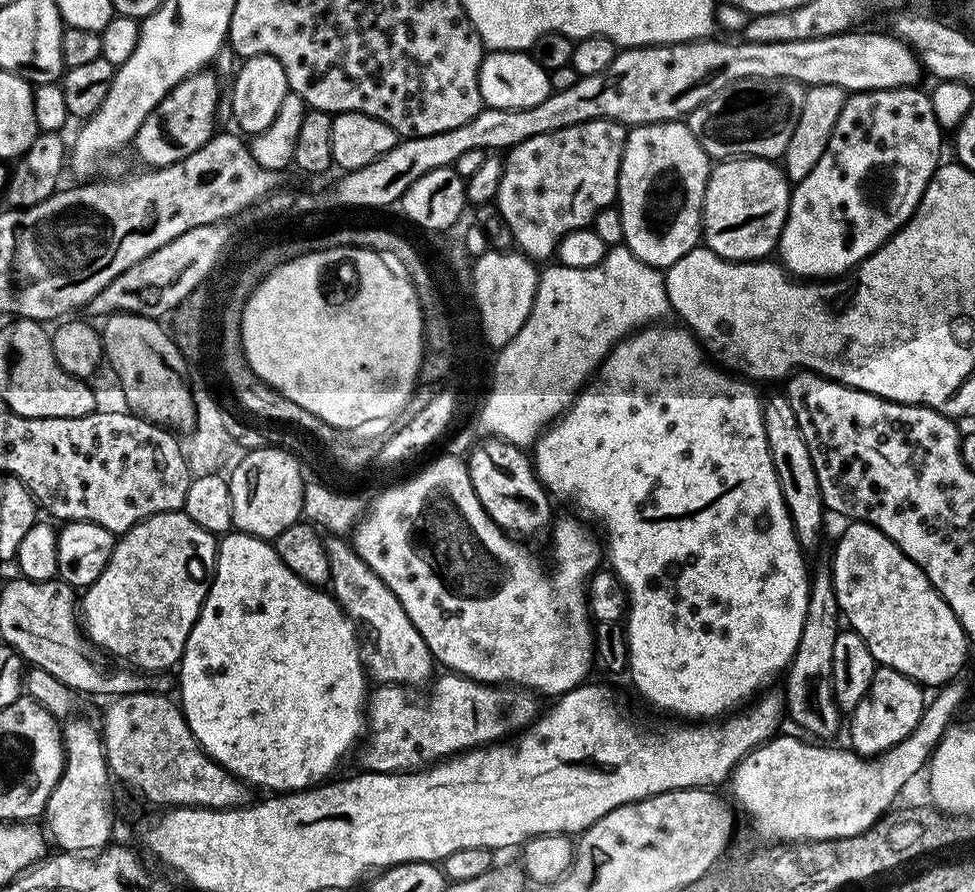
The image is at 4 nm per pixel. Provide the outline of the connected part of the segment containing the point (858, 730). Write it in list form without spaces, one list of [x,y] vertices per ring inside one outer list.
[[[883,666],[877,667],[872,673],[872,681],[870,682],[870,690],[866,690],[866,694],[862,698],[862,702],[858,702],[858,706],[850,713],[849,722],[846,724],[846,732],[848,728],[848,740],[851,751],[857,752],[859,756],[865,758],[879,758],[884,753],[889,752],[894,745],[902,743],[910,734],[910,730],[914,730],[914,726],[918,726],[918,722],[924,713],[926,703],[925,689],[916,681],[911,680],[906,674],[902,674],[893,668]]]

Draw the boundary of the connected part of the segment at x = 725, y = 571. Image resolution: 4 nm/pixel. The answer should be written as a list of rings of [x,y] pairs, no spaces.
[[[668,322],[653,323],[651,326],[645,326],[620,340],[612,347],[611,352],[604,357],[604,361],[600,363],[600,367],[596,369],[591,377],[590,383],[573,399],[571,406],[567,408],[564,415],[555,422],[549,424],[542,433],[539,439],[534,444],[534,471],[536,477],[540,479],[541,484],[553,497],[561,496],[564,500],[569,500],[575,511],[579,513],[585,521],[592,522],[596,519],[602,527],[608,531],[608,544],[606,540],[606,560],[610,565],[611,571],[614,573],[617,580],[624,585],[626,593],[626,633],[628,642],[628,664],[627,675],[632,675],[632,684],[653,704],[656,708],[661,708],[664,712],[673,712],[673,717],[683,718],[688,722],[712,722],[717,718],[723,718],[739,709],[741,706],[747,705],[776,675],[783,673],[792,662],[792,658],[799,648],[799,639],[802,638],[803,623],[806,617],[807,600],[809,592],[810,568],[807,564],[804,565],[806,553],[801,548],[798,538],[794,534],[794,526],[790,522],[790,514],[786,510],[786,502],[782,498],[782,490],[778,482],[778,474],[774,470],[774,462],[770,458],[770,450],[766,442],[766,430],[764,429],[764,406],[762,396],[756,393],[756,388],[747,379],[739,380],[736,374],[725,370],[723,367],[715,368],[708,361],[709,353],[706,351],[703,344],[692,335],[687,327],[679,326],[680,328],[671,328]]]

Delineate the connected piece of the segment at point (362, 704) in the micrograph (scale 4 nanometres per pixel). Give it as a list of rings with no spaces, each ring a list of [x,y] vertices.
[[[233,530],[219,537],[216,566],[208,585],[208,597],[205,598],[202,610],[190,630],[190,638],[186,638],[184,653],[178,665],[179,672],[178,703],[194,738],[204,747],[204,753],[211,760],[218,761],[231,776],[236,776],[253,789],[269,788],[269,793],[283,794],[302,792],[305,788],[314,788],[317,784],[325,783],[335,773],[332,771],[347,758],[348,751],[361,743],[366,732],[366,701],[370,691],[370,677],[364,671],[364,663],[360,657],[360,641],[355,624],[349,620],[348,613],[340,609],[339,602],[331,594],[323,587],[308,584],[298,578],[298,574],[294,574],[294,570],[290,570],[290,566],[282,562],[276,552],[275,543],[264,540],[261,536]]]

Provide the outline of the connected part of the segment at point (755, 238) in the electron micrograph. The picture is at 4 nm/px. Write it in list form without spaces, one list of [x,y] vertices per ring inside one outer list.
[[[755,158],[719,161],[709,171],[704,191],[703,243],[723,260],[771,257],[777,251],[782,226],[788,217],[789,199],[790,181],[779,163]]]

